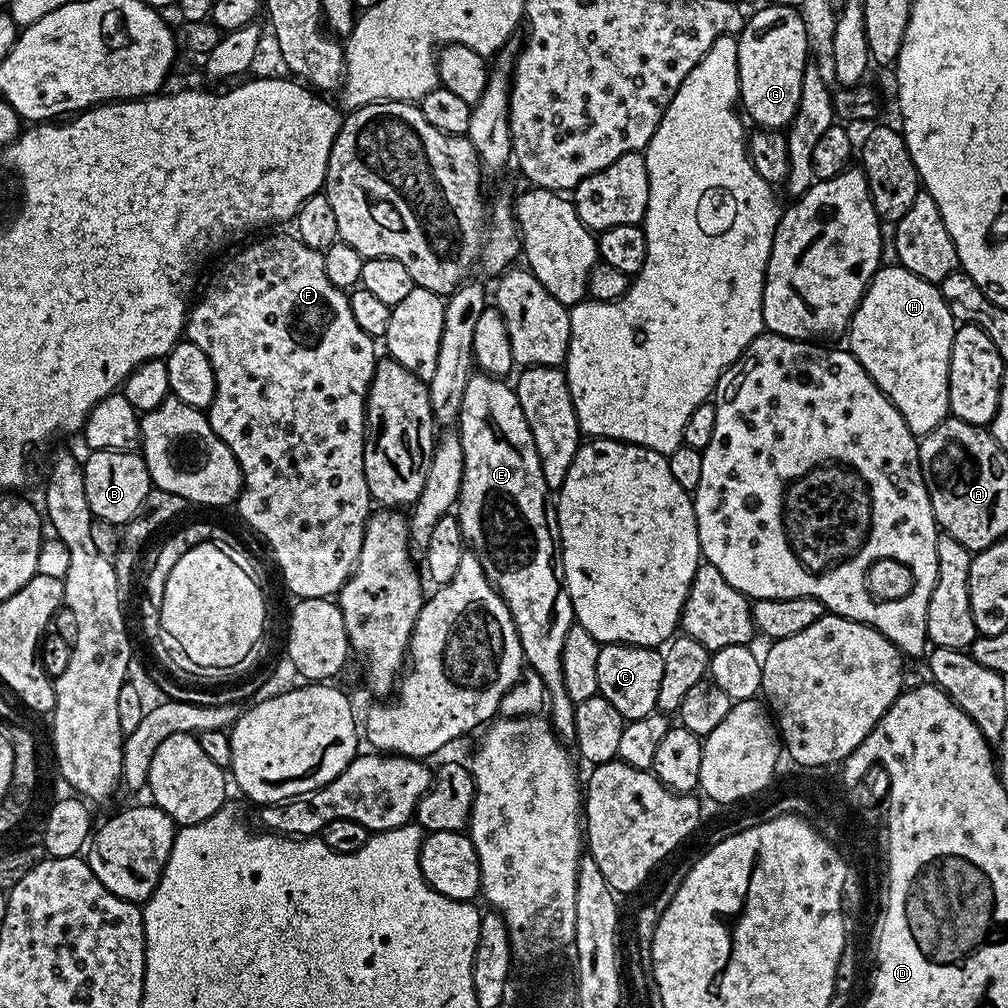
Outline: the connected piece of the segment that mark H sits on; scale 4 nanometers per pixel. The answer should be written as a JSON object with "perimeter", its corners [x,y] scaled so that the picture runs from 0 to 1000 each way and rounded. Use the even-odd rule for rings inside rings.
{"perimeter":[[[892,264],[870,266],[841,322],[840,348],[887,399],[910,435],[941,416],[940,368],[949,324],[932,285]]]}

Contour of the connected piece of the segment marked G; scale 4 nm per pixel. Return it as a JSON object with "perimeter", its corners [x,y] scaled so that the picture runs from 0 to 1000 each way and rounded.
{"perimeter":[[[763,2],[759,8],[752,9],[747,16],[743,15],[739,19],[738,28],[732,33],[730,45],[732,46],[732,73],[734,74],[733,102],[740,115],[740,110],[742,110],[741,118],[743,120],[746,118],[754,127],[781,128],[794,104],[798,67],[804,63],[803,40],[795,13],[784,5]]]}

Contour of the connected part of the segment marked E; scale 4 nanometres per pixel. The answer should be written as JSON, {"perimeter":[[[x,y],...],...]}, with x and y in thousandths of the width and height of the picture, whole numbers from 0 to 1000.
{"perimeter":[[[475,367],[469,368],[466,379],[462,379],[462,391],[458,391],[458,407],[456,408],[456,416],[454,418],[454,432],[456,441],[460,450],[460,474],[456,483],[456,494],[454,497],[454,515],[458,522],[458,530],[462,537],[463,543],[468,544],[471,551],[476,557],[478,565],[482,569],[482,573],[491,581],[498,594],[502,597],[510,619],[514,625],[514,633],[518,637],[518,649],[520,650],[520,658],[527,666],[534,669],[534,673],[538,673],[538,677],[544,686],[542,698],[542,710],[548,719],[548,725],[552,727],[555,734],[560,735],[561,739],[567,740],[571,736],[571,699],[568,698],[565,688],[562,685],[562,677],[558,669],[558,645],[562,641],[562,629],[569,622],[569,612],[567,609],[567,598],[565,597],[565,589],[560,582],[560,576],[557,568],[554,566],[554,560],[548,555],[554,552],[554,525],[552,523],[552,506],[550,496],[546,493],[546,485],[542,482],[542,474],[538,474],[538,462],[534,458],[534,446],[530,442],[530,435],[526,431],[526,423],[522,419],[522,411],[518,411],[518,403],[512,394],[511,384],[506,383],[503,376],[495,373],[485,373],[483,369]]]}

